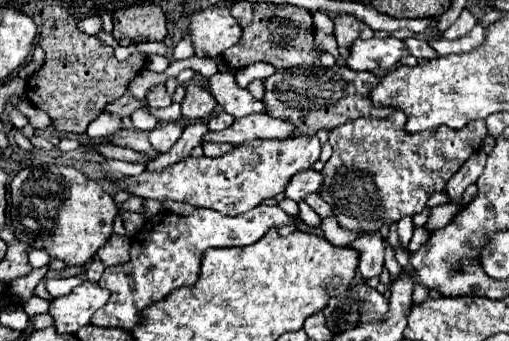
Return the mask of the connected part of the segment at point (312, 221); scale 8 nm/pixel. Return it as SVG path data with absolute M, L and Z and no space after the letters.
M303 200L299 202L299 218L301 218L307 226L311 226L311 228L317 228L317 226L321 224L319 214L317 214L309 204L305 204Z

